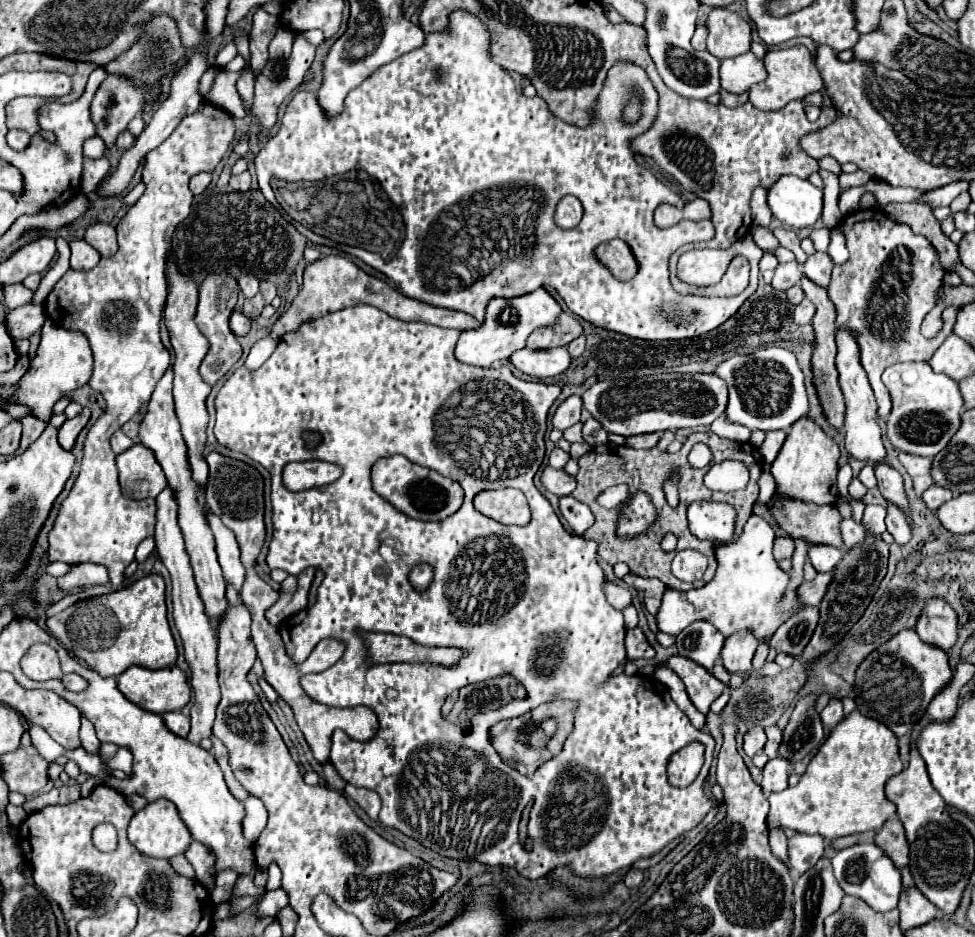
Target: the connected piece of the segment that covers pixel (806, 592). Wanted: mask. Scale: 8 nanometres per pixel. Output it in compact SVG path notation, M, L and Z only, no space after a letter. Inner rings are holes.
M819 574L819 576L815 576L813 580L809 580L809 582L803 582L799 588L797 588L797 594L799 594L799 598L803 598L803 604L807 604L807 606L817 606L819 602L821 602L821 598L823 598L823 594L825 594L825 590L827 590L827 584L831 582L831 574Z

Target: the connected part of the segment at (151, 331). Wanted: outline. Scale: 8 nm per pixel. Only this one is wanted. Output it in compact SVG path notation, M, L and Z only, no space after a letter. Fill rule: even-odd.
M201 102L201 108L195 114L189 114L181 120L181 124L173 130L173 134L155 150L147 152L145 164L143 164L143 184L145 192L143 196L127 210L123 220L117 224L117 238L119 238L119 250L111 258L101 258L101 262L91 270L73 270L69 268L67 274L55 284L51 294L45 302L47 316L65 326L81 330L91 344L95 368L89 378L89 386L93 390L99 390L107 402L107 408L103 416L89 428L89 434L85 438L83 446L83 460L79 476L69 492L69 496L61 502L55 524L47 536L49 540L49 560L65 562L65 564L79 564L79 562L97 562L105 564L111 574L111 584L117 588L123 582L125 568L133 562L135 550L141 540L153 536L155 530L155 500L129 500L123 498L119 480L117 480L117 468L115 468L115 452L109 446L111 434L119 430L143 404L149 402L155 384L161 380L165 370L171 366L171 356L167 348L161 344L159 336L159 322L161 322L161 310L165 306L167 298L167 256L171 250L171 236L177 228L177 224L187 218L193 194L187 186L189 178L203 172L213 170L219 160L225 156L229 142L233 140L235 126L233 116L227 114L223 108L213 106L211 102Z

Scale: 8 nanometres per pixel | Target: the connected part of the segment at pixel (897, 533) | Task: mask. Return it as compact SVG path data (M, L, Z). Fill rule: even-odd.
M895 504L887 506L885 524L887 524L887 530L893 534L897 544L907 544L909 542L909 538L911 538L911 526L905 520L905 514L903 514L903 510L899 510L899 506L895 506Z

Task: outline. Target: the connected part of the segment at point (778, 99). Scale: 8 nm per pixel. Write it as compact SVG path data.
M793 46L785 50L769 50L763 58L767 80L749 88L749 102L759 110L779 110L791 100L801 100L811 92L823 88L823 80L813 64L813 56L805 46Z

